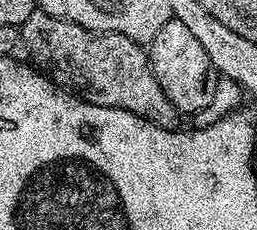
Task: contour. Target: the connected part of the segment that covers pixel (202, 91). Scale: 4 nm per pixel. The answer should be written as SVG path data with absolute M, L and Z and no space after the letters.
M172 18L161 26L157 38L153 38L149 45L151 69L161 86L165 90L165 98L173 102L173 106L180 114L193 114L197 110L205 110L213 102L217 73L209 62L209 54L197 42L194 34L182 24Z

